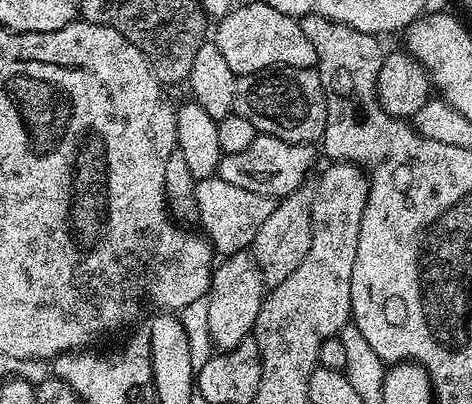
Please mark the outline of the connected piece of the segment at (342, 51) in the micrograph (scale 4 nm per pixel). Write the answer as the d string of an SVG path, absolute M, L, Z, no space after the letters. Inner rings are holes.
M331 22L325 26L321 26L321 30L333 28L335 32L329 32L323 40L323 32L321 32L321 40L311 40L311 44L315 44L315 52L317 53L316 71L321 78L323 84L323 92L327 100L327 124L325 125L325 135L319 143L320 149L325 149L325 154L329 160L339 162L352 162L353 165L361 167L362 171L368 172L369 192L375 192L377 184L397 184L399 190L399 182L413 182L413 174L411 174L411 166L409 164L413 160L413 146L417 140L424 140L424 136L417 133L408 121L400 122L397 118L392 118L387 111L381 110L381 106L377 103L377 77L381 74L381 46L376 37L367 32L356 31L355 28L347 27L343 23Z

